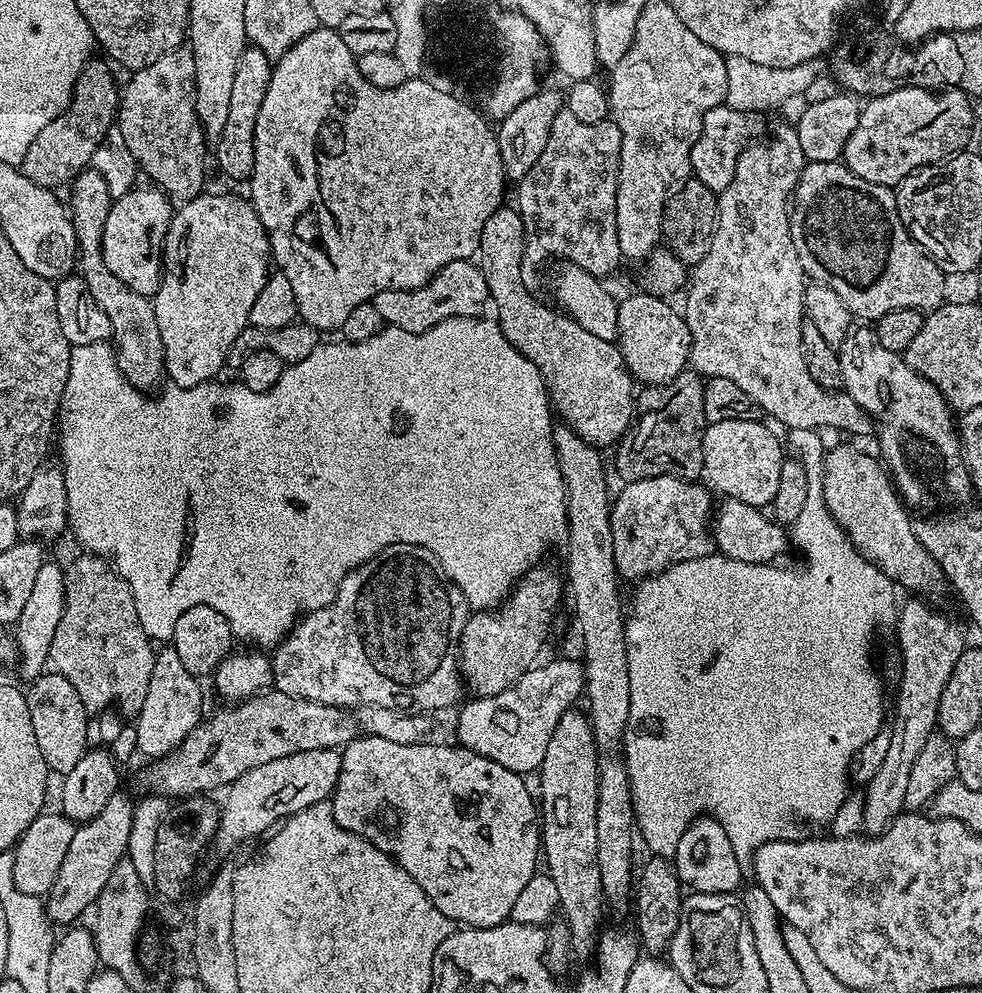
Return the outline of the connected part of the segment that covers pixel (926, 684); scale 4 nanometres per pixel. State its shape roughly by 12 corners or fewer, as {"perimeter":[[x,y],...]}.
{"perimeter":[[923,599],[894,621],[900,689],[890,746],[864,792],[864,828],[905,811],[914,758],[938,702],[964,632]]}

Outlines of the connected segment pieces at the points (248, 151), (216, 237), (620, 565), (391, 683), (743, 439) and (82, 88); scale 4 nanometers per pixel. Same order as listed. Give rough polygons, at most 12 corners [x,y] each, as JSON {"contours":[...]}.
{"contours":[[[245,48],[234,73],[230,118],[215,141],[232,180],[254,170],[256,119],[273,65]],[[251,199],[175,209],[151,297],[178,388],[219,377],[270,275]],[[627,481],[608,510],[617,573],[711,556],[713,493]],[[391,544],[270,656],[275,691],[433,714],[470,609]],[[760,420],[705,427],[702,476],[755,508],[786,452]],[[84,65],[66,111],[18,166],[38,186],[71,185],[113,131],[121,89]]]}

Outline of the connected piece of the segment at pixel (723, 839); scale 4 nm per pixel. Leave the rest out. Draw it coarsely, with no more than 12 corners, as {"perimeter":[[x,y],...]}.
{"perimeter":[[696,817],[672,857],[685,887],[741,889],[742,862],[726,830]]}

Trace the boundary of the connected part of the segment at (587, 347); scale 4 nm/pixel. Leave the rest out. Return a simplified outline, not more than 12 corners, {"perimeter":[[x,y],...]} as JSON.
{"perimeter":[[496,208],[477,263],[551,407],[606,448],[631,428],[618,344],[522,282],[525,224]]}

